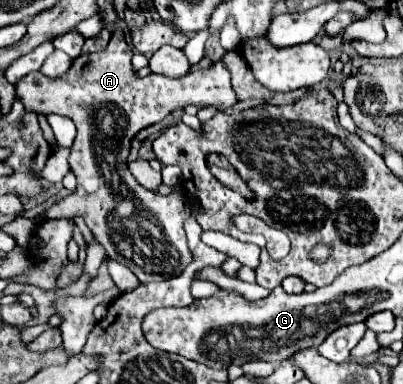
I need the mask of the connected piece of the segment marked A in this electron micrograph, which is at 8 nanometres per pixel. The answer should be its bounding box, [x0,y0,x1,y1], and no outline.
[16,30,238,284]

